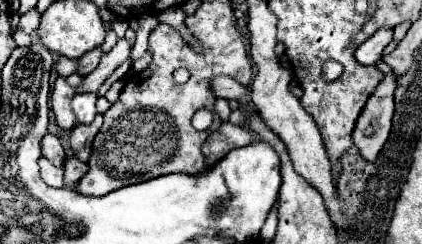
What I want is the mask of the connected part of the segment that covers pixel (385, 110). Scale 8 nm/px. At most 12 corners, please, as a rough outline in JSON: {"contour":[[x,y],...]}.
{"contour":[[388,73],[354,129],[360,155],[374,161],[394,115],[396,77]]}

